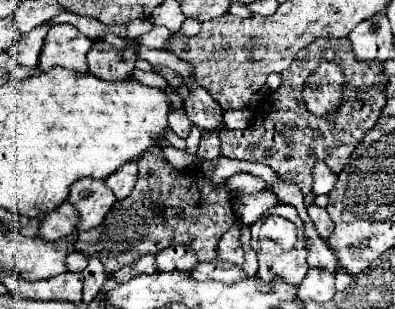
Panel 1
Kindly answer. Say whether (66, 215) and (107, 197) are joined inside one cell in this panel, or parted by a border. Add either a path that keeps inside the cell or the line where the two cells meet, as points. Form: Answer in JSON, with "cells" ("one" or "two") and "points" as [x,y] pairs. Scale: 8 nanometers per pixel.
{"cells":"two","points":[[67,200],[69,201],[69,203],[71,203],[71,205],[73,205],[73,207],[75,207],[78,213],[78,223],[74,232]]}

